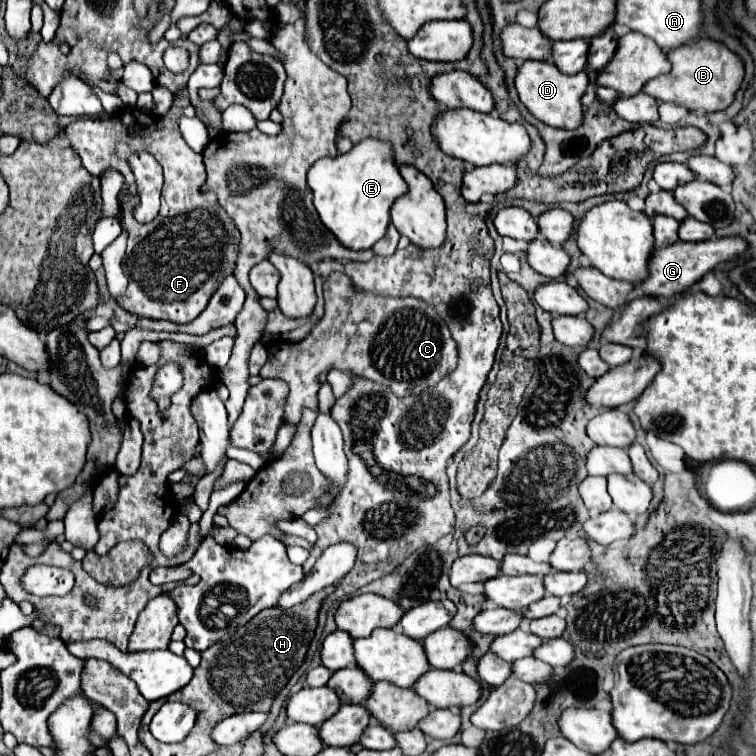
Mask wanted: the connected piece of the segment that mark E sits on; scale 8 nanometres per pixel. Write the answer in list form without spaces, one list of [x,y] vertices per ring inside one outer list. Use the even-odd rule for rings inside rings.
[[[372,136],[354,144],[346,154],[318,160],[308,172],[308,186],[324,226],[352,250],[368,250],[386,234],[392,204],[408,192],[408,184],[394,160],[394,148],[386,140],[374,140]]]

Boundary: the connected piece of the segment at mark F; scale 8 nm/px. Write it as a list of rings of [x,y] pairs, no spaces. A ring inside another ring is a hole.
[[[174,96],[172,108],[162,118],[150,116],[136,106],[124,106],[106,122],[78,120],[64,128],[90,174],[100,178],[106,169],[114,168],[125,178],[122,188],[128,188],[135,196],[120,204],[120,224],[128,232],[128,246],[122,258],[128,288],[116,298],[116,302],[126,312],[152,320],[178,322],[180,318],[196,318],[206,308],[222,280],[234,274],[238,258],[240,232],[234,226],[234,220],[230,220],[226,210],[218,204],[214,192],[200,190],[206,182],[202,154],[196,154],[186,146],[178,130],[178,120],[186,106],[190,106],[190,98]],[[138,151],[150,152],[160,162],[166,180],[160,212],[148,224],[136,222],[133,214],[139,198],[128,156]]]

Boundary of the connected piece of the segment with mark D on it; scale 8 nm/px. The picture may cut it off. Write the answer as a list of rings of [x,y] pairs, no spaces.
[[[528,60],[520,66],[518,76],[516,76],[516,90],[522,100],[522,104],[536,116],[540,122],[554,126],[554,128],[564,128],[564,130],[574,130],[582,124],[582,96],[588,88],[586,72],[578,74],[562,74],[552,62],[534,62]]]

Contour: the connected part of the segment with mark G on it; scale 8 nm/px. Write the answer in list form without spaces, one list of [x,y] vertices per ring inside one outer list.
[[[730,236],[730,238],[710,238],[706,242],[676,242],[666,248],[654,250],[650,264],[648,264],[648,280],[640,284],[644,294],[672,300],[674,296],[686,292],[690,286],[694,286],[704,274],[714,270],[718,264],[724,264],[728,260],[734,260],[736,256],[744,254],[748,250],[748,242],[740,236]]]

